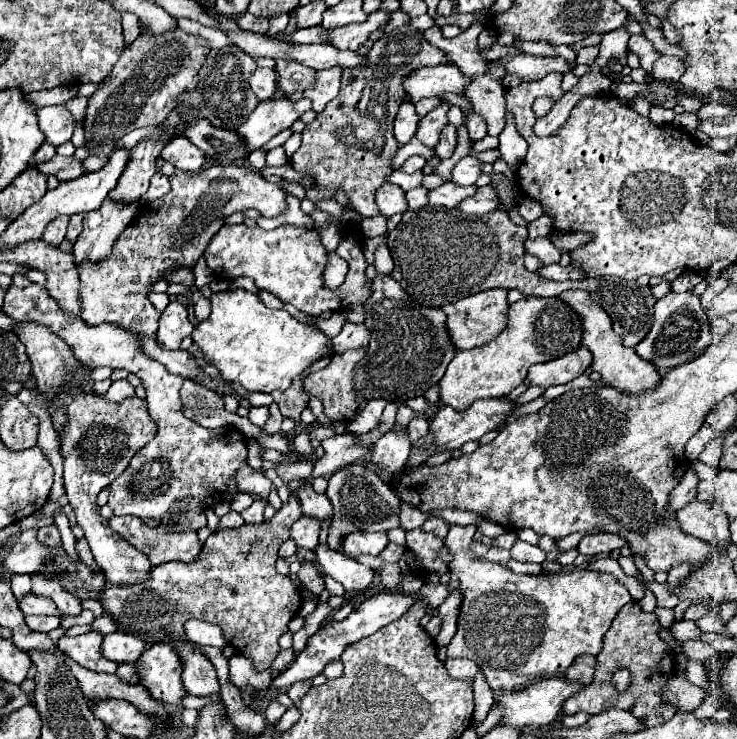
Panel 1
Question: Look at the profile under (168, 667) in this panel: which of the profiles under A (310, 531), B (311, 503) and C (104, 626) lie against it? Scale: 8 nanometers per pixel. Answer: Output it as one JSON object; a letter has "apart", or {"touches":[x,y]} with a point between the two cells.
{"A":"apart","B":"apart","C":"apart"}

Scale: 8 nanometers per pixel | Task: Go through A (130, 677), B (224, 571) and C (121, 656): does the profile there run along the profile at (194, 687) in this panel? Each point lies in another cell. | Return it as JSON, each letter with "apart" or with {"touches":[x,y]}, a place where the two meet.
{"A":"apart","B":{"touches":[182,643]},"C":"apart"}

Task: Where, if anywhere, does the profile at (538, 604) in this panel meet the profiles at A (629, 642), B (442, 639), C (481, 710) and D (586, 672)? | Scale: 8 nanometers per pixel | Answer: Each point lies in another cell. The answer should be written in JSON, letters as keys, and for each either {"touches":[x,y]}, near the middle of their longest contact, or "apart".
{"A":{"touches":[610,625]},"B":{"touches":[457,615]},"C":{"touches":[485,680]},"D":{"touches":[577,656]}}

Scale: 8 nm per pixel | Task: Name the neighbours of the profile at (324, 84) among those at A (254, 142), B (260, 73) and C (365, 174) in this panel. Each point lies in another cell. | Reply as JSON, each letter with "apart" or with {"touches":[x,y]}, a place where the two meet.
{"A":{"touches":[309,101]},"B":"apart","C":{"touches":[336,95]}}

